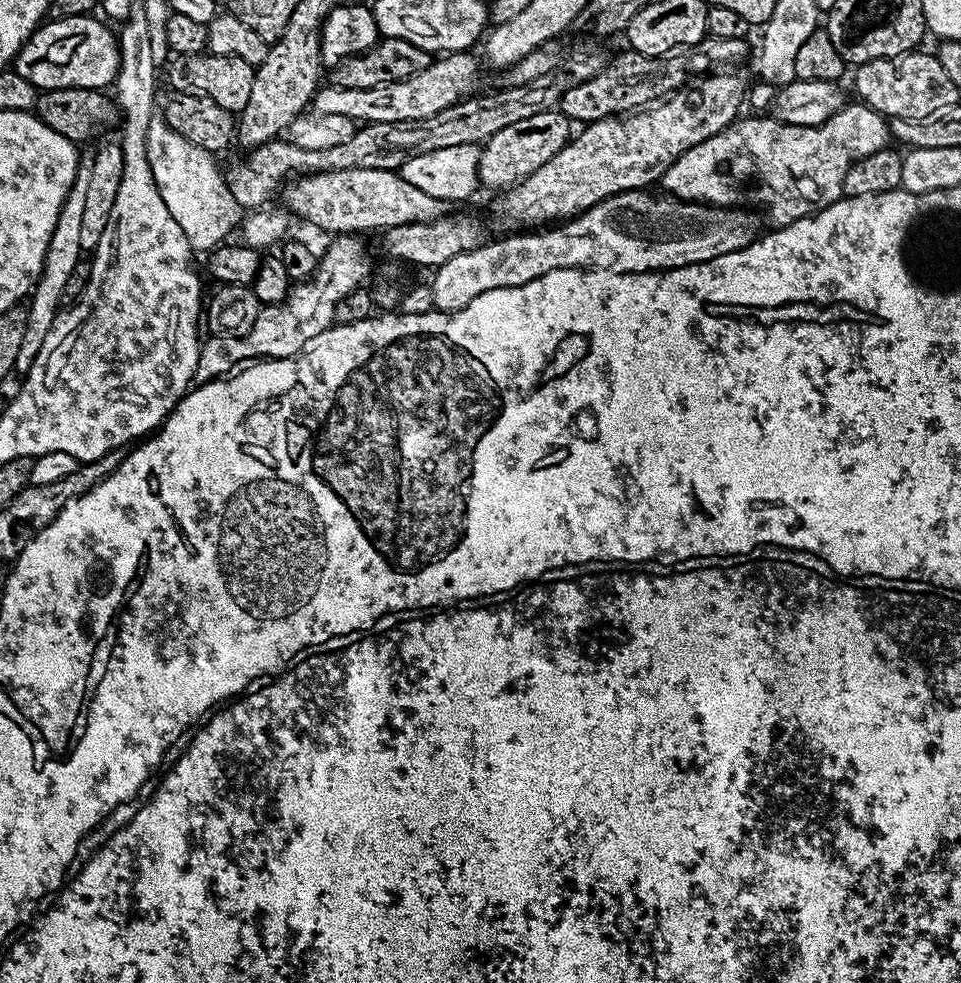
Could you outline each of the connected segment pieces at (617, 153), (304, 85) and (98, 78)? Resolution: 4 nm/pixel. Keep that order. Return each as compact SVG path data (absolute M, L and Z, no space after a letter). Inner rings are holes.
M715 72L693 79L687 86L676 89L667 98L643 110L636 110L631 114L606 116L601 120L585 123L581 127L584 129L577 136L575 133L564 148L558 150L554 158L550 158L550 162L538 166L534 174L530 174L525 180L519 180L512 188L503 189L497 195L500 197L492 204L493 218L504 227L504 230L516 230L521 226L540 226L545 222L563 222L580 215L587 208L593 208L607 196L619 192L644 190L652 186L655 180L657 183L663 177L664 171L682 153L690 150L690 146L706 142L706 138L718 134L741 115L740 107L744 104L743 78L735 76L732 72Z
M293 12L290 21L284 27L279 38L269 45L266 58L255 67L253 89L250 92L249 101L234 124L234 136L244 150L260 147L266 142L277 139L291 124L292 119L301 115L308 107L318 86L322 65L320 62L320 37L321 26L318 24L296 24L296 14Z
M95 15L75 16L65 20L48 20L32 33L32 37L18 50L14 61L14 71L22 74L37 90L49 88L98 88L107 89L115 81L120 68L120 46L114 32L103 19L95 20Z

